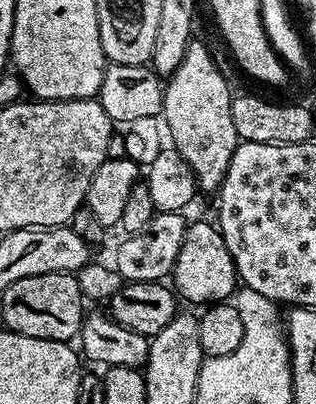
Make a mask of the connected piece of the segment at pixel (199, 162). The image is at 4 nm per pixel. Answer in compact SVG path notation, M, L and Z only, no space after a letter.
M198 40L188 42L187 51L181 64L166 79L161 118L165 123L166 133L168 135L171 133L170 145L183 157L185 164L189 164L189 168L195 173L195 185L200 191L218 191L220 184L225 180L229 164L233 160L233 152L238 148L241 141L237 128L233 128L232 97L233 90L227 87L227 78L219 71L214 56Z

